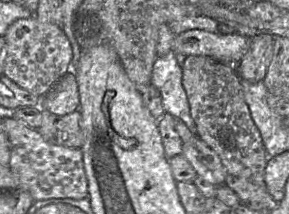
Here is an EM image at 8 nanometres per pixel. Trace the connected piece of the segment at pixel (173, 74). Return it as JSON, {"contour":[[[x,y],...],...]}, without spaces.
{"contour":[[[170,51],[154,62],[151,84],[161,93],[165,112],[182,120],[196,135],[196,124],[190,113],[190,106],[182,84],[182,68],[177,63],[176,53]]]}

